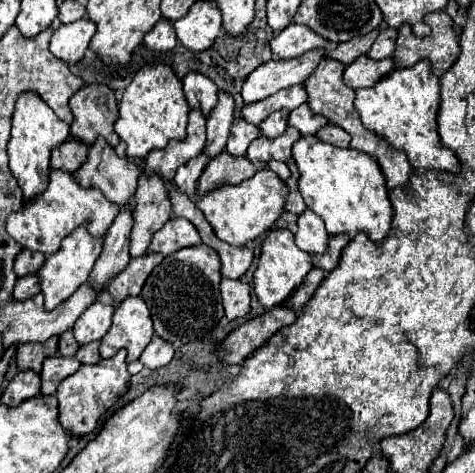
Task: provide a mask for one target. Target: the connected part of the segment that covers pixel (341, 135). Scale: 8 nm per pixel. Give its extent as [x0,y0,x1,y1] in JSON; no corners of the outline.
[315,124,351,148]

